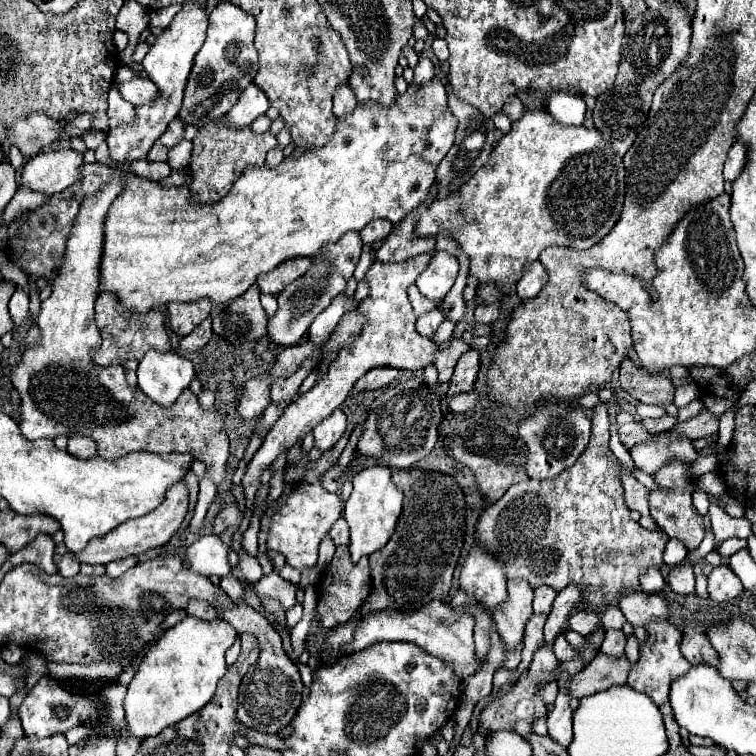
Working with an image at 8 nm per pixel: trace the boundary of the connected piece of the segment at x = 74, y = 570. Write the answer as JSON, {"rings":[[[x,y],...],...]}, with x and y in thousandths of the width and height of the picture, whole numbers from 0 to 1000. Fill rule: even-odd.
{"rings":[[[71,734],[71,745],[77,750],[77,758],[82,758],[85,763],[98,763],[106,755],[106,745],[101,739],[95,739],[93,734]]]}

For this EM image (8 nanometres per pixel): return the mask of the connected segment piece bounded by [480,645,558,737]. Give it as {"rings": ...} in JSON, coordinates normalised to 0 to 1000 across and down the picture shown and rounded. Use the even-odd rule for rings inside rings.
{"rings":[[[717,853],[714,858],[706,861],[704,877],[701,882],[688,893],[688,898],[680,903],[680,909],[664,919],[661,925],[651,927],[635,946],[635,959],[648,964],[648,967],[661,967],[661,964],[672,964],[672,967],[683,967],[690,975],[696,975],[701,970],[701,959],[709,948],[722,946],[722,930],[720,925],[712,919],[712,909],[735,901],[735,882],[738,882],[738,872],[733,869],[733,861],[728,853]]]}

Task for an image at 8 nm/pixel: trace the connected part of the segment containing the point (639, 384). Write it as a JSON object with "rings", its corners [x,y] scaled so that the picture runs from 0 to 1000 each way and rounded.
{"rings":[[[828,472],[820,483],[820,509],[847,533],[881,538],[892,528],[892,509],[884,499],[841,485],[833,472]]]}

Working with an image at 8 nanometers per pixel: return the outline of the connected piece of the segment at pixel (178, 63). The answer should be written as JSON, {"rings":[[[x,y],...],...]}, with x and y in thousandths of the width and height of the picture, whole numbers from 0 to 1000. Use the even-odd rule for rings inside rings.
{"rings":[[[249,1],[249,4],[243,4],[241,15],[228,25],[225,36],[204,52],[196,73],[188,81],[188,89],[196,97],[196,104],[209,115],[209,131],[204,131],[196,139],[180,142],[180,157],[175,163],[156,165],[143,176],[140,189],[146,197],[146,213],[148,213],[143,221],[148,221],[151,226],[159,226],[159,229],[169,229],[167,221],[177,213],[193,210],[196,197],[214,181],[222,163],[235,152],[243,115],[246,115],[246,107],[251,99],[254,78],[270,60],[272,36],[275,36],[275,22],[270,17],[270,9],[265,9],[259,1]]]}

